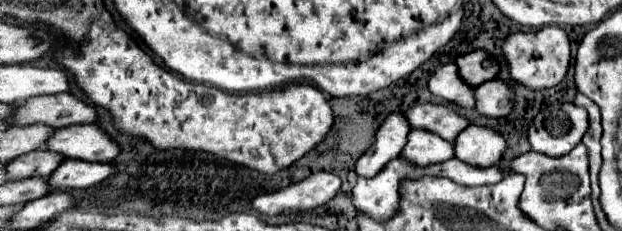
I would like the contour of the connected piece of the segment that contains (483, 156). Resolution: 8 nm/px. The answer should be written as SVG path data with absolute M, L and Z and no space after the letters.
M467 126L455 138L455 158L477 168L489 168L503 156L505 140L499 132L485 126Z

